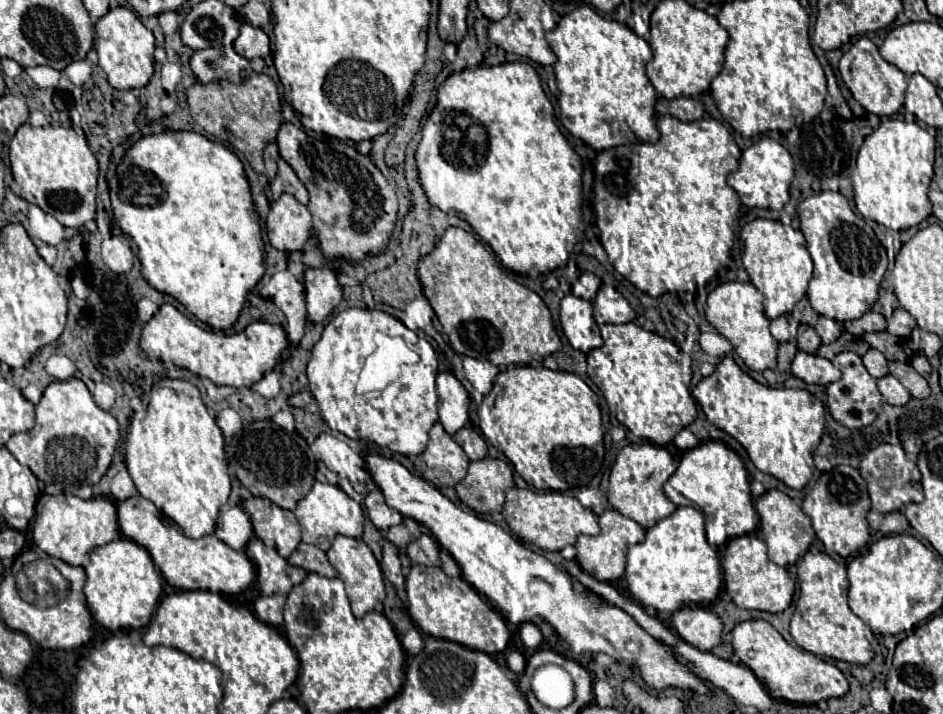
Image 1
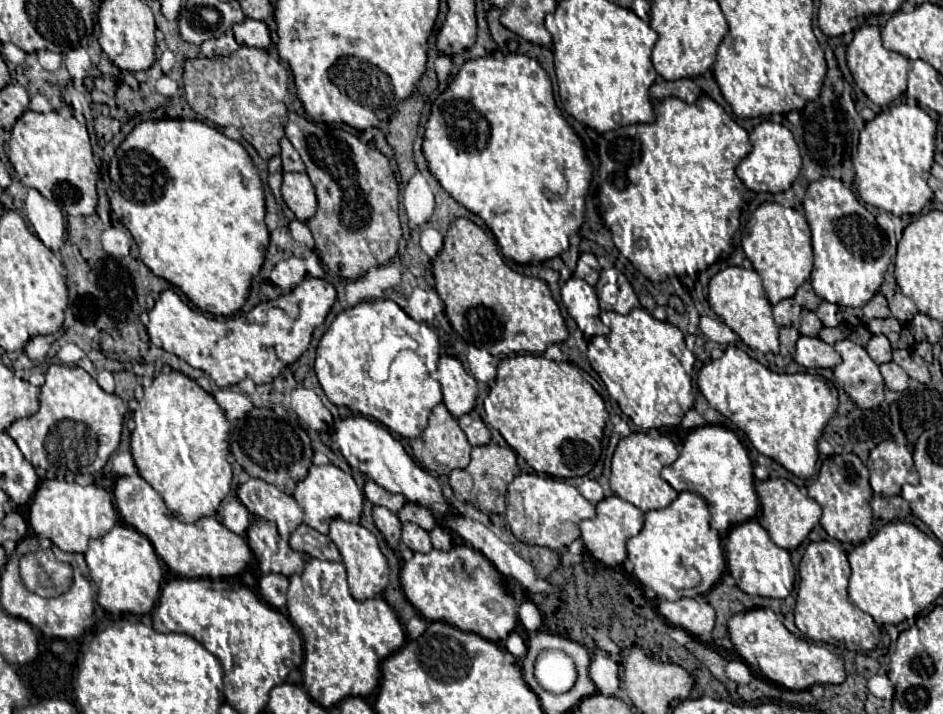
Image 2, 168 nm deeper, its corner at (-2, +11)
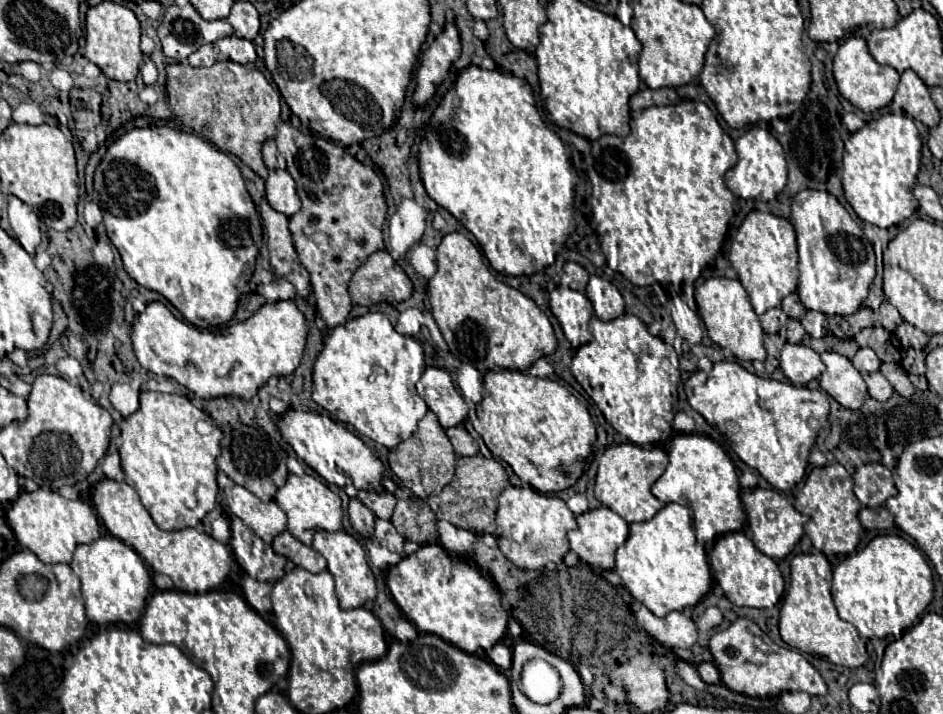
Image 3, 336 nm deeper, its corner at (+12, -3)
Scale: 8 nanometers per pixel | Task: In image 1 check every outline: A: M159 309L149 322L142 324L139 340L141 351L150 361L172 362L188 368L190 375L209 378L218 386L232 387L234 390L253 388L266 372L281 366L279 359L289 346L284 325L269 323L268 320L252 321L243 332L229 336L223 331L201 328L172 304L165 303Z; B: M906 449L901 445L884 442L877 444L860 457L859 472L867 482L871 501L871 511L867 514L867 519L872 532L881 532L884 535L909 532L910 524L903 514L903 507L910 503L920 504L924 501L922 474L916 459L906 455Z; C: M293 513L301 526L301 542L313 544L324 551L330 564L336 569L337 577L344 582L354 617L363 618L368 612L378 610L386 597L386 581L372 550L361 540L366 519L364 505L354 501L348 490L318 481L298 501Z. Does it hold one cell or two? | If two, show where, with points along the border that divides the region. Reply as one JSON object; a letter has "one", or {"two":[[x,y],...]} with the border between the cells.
{"A":"one","B":{"two":[[871,511],[878,511],[880,513],[902,511]]},"C":{"two":[[360,539],[347,535],[338,535],[331,542],[326,552]]}}

